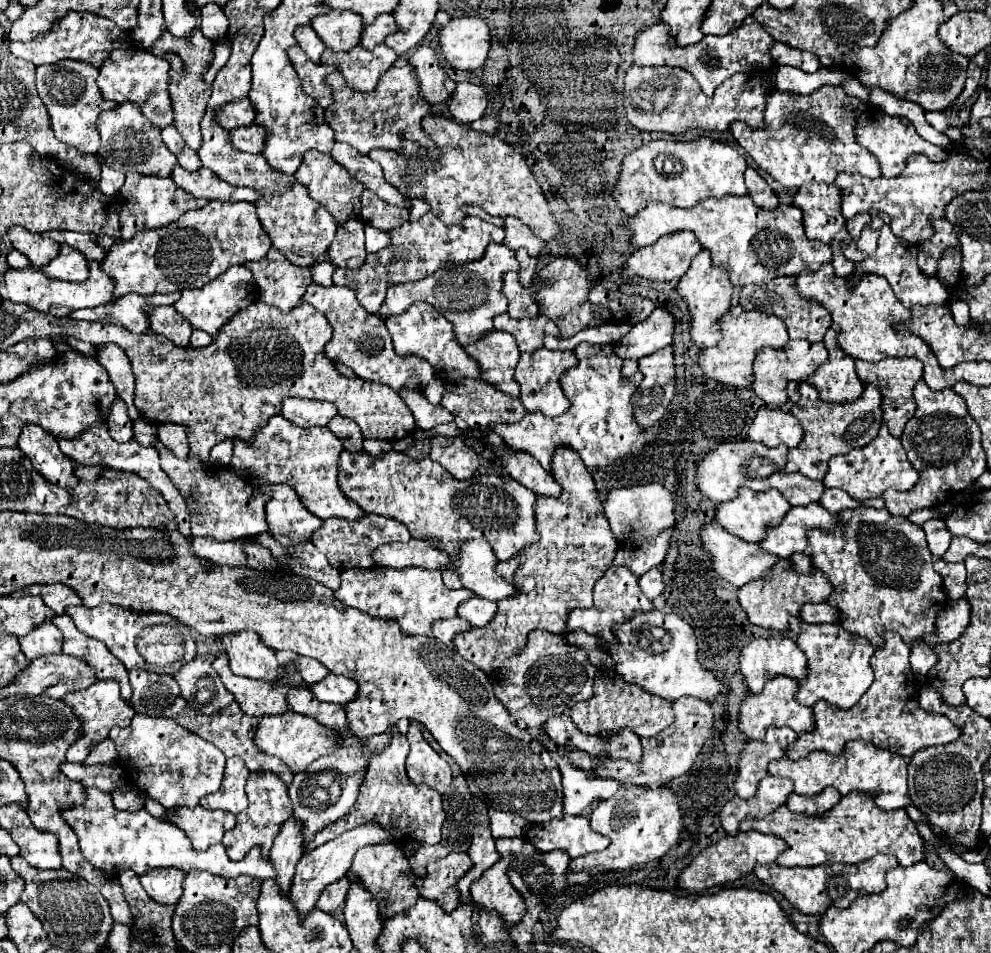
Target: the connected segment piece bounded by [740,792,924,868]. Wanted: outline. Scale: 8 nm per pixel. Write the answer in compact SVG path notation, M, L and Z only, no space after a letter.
M852 792L840 800L836 810L822 814L820 818L804 818L804 814L792 814L786 806L780 806L776 814L768 814L762 820L748 820L740 826L742 832L756 830L762 834L778 836L786 842L784 854L776 864L794 868L794 866L818 866L824 862L842 862L858 864L876 854L892 854L900 860L902 866L912 866L924 860L924 840L920 840L916 824L910 820L906 810L882 810L876 806L872 796L866 792Z

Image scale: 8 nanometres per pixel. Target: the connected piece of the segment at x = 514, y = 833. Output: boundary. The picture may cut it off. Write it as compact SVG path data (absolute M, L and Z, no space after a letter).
M490 808L488 814L490 814L490 828L494 838L522 838L530 830L530 824L518 814L498 812L494 808Z

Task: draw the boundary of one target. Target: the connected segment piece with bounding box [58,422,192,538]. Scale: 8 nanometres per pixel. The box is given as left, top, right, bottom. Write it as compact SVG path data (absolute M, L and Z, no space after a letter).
M94 422L92 428L84 430L84 434L82 434L80 438L74 438L74 440L58 438L58 446L60 446L60 450L62 450L68 458L72 458L72 460L78 462L78 464L104 464L104 466L114 468L114 470L130 470L130 472L136 472L140 478L144 478L152 488L156 488L156 490L164 496L164 500L168 502L168 508L170 508L170 510L174 512L174 516L176 516L178 530L180 530L186 538L192 536L192 534L190 534L190 514L188 514L186 502L184 502L184 498L180 496L180 492L176 490L176 486L172 484L172 480L168 478L168 474L160 468L158 452L156 452L152 446L144 448L144 446L140 446L140 444L134 442L134 440L132 440L132 444L118 444L116 440L110 438L108 428L106 428L106 424L102 424L102 422Z

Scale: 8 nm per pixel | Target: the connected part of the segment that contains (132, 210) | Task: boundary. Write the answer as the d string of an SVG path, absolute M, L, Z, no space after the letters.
M130 172L126 176L124 186L120 188L120 194L116 198L116 212L120 216L120 230L122 230L122 240L132 238L140 230L154 230L154 228L164 228L172 222L176 222L184 212L188 210L198 210L208 204L206 198L196 198L190 192L182 190L176 186L172 176L158 178L158 176L144 176Z

